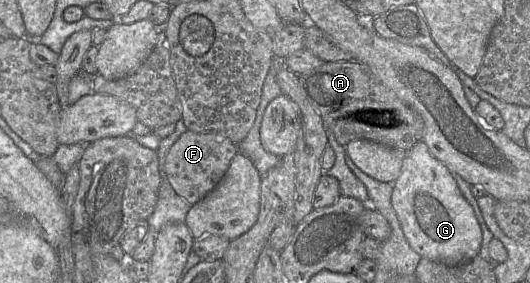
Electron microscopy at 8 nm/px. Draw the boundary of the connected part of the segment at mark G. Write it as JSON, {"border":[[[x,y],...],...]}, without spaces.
{"border":[[[418,141],[407,151],[401,174],[393,183],[391,202],[409,245],[422,258],[460,265],[480,254],[482,230],[473,208],[461,193],[451,171],[431,154],[423,141]]]}

